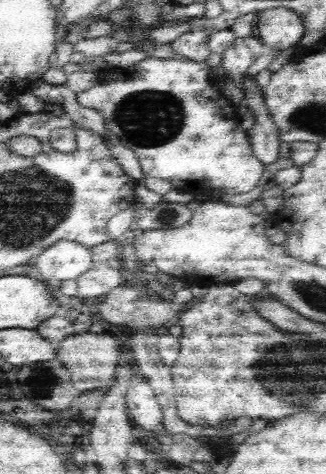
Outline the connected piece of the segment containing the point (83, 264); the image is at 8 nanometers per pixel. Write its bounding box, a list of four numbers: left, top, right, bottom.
[37,241,92,282]

